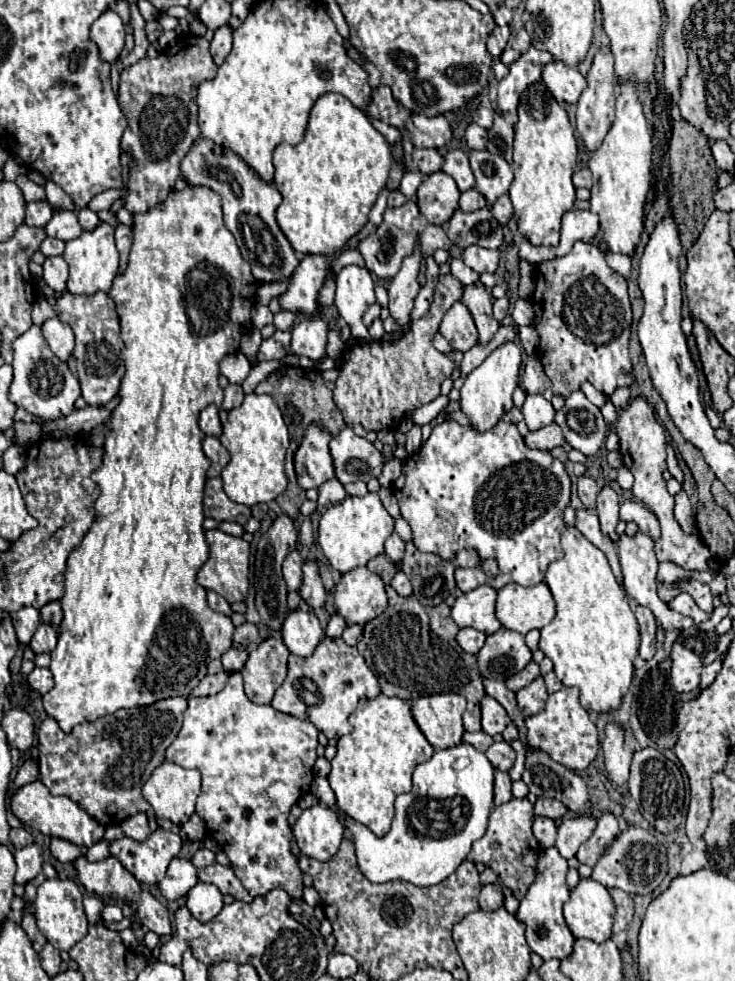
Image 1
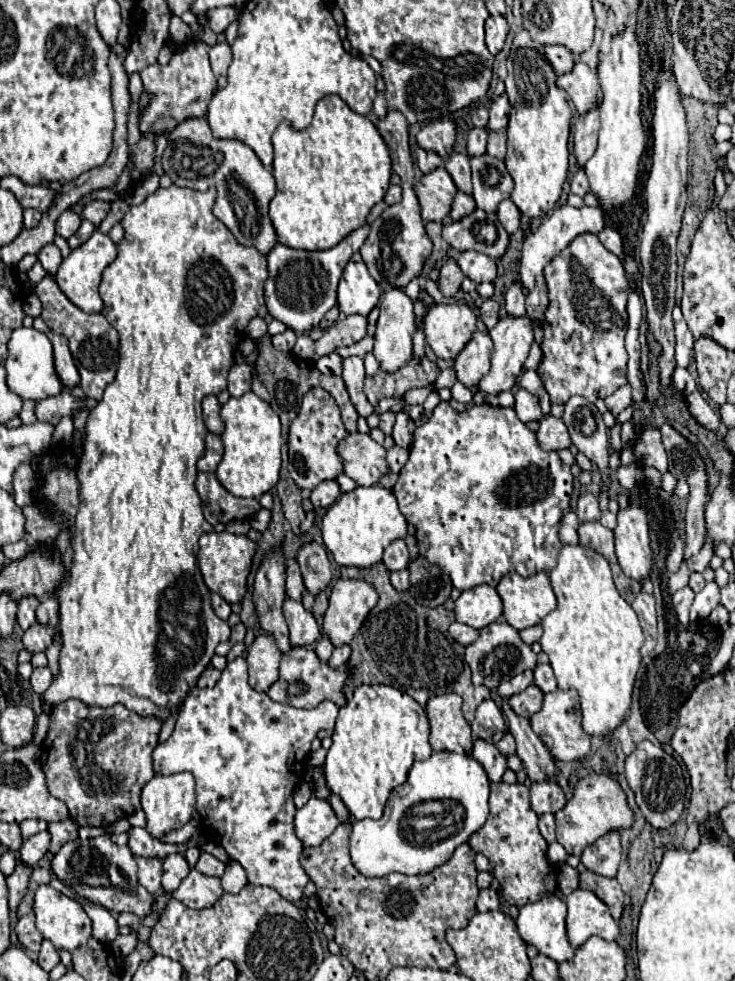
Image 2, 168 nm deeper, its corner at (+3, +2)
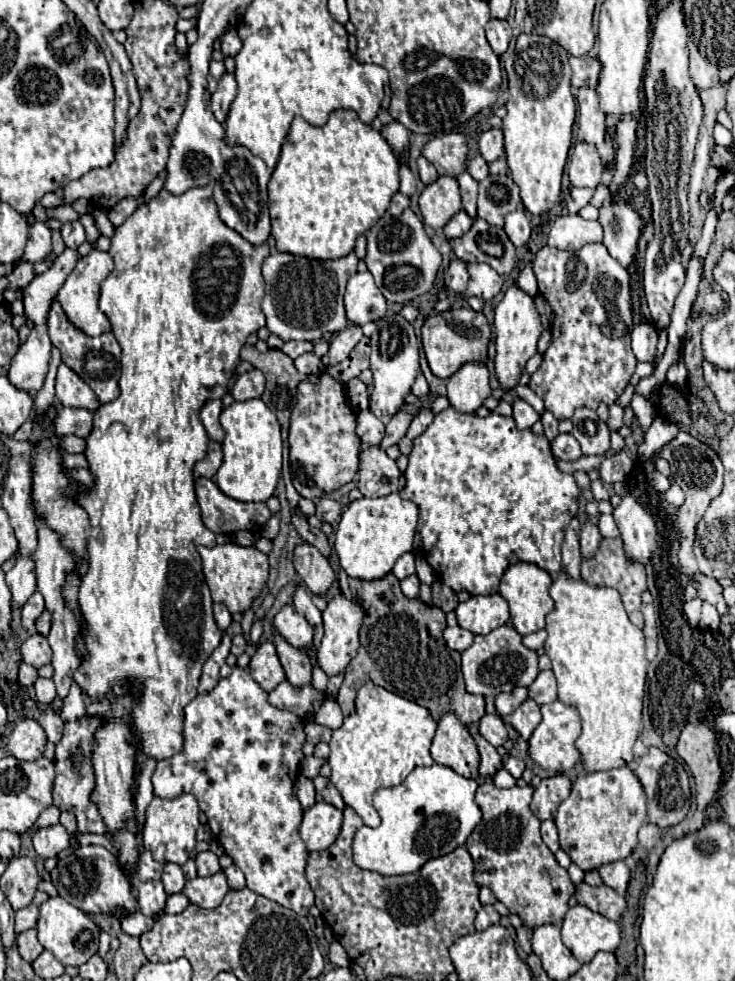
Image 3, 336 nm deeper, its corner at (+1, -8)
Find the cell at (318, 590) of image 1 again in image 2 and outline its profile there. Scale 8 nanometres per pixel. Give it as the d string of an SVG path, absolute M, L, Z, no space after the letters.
M318 543L302 545L296 555L296 561L300 565L304 585L312 595L326 589L326 585L330 583L330 577L332 577L332 569L330 569L328 553L322 545L318 545Z

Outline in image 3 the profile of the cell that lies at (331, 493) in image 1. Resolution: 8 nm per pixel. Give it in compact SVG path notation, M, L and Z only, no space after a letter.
M322 497L316 507L316 517L324 523L336 523L342 513L342 505L338 501L332 501L328 497Z

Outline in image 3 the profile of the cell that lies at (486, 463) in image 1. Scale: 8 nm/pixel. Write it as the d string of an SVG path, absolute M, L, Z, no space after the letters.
M448 407L434 415L428 429L414 439L408 459L404 471L406 483L400 497L410 499L420 507L418 533L422 537L424 557L434 573L456 593L496 593L508 565L518 561L534 563L550 575L560 573L564 529L578 511L580 489L572 475L562 473L556 467L550 443L544 435L536 435L530 429L516 429L512 417L502 417L498 413L490 413L488 417L464 415Z

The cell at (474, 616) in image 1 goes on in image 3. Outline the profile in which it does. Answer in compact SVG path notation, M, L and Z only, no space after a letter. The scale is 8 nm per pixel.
M474 595L456 607L458 625L474 635L486 635L492 629L506 625L510 619L508 603L502 595Z

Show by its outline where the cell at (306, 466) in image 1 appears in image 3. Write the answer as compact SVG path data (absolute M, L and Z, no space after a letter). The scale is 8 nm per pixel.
M322 373L318 383L300 381L296 407L290 415L290 477L306 499L322 499L356 479L362 441L356 435L356 413L346 401L344 385Z

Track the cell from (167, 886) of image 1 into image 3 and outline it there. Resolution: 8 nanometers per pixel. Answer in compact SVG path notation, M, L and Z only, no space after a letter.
M166 863L164 865L164 873L162 873L162 883L164 883L164 889L168 895L172 893L180 893L184 889L184 873L180 869L180 865L176 863Z

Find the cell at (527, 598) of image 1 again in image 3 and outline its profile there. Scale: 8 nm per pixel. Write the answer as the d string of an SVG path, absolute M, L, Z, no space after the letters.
M520 561L506 569L498 593L508 601L512 625L520 635L528 635L538 629L544 629L544 617L554 609L554 601L548 595L550 585L552 585L552 575L534 563Z

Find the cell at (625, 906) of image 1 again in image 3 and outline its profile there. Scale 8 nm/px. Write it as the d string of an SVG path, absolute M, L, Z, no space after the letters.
M586 883L576 885L576 899L580 905L586 905L588 909L618 921L622 911L626 909L626 901L622 895L618 895L614 889L610 889L608 885L600 885L600 887L590 887Z

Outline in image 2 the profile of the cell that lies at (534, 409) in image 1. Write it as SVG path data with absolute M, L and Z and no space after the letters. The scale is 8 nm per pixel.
M520 389L514 397L516 397L514 411L516 411L516 415L518 415L518 419L520 419L522 423L528 423L528 421L540 421L540 419L544 417L538 399L536 399L532 393L528 393L526 389Z

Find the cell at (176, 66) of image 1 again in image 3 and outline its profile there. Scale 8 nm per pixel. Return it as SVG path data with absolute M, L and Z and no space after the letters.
M210 61L210 71L208 71L208 91L214 93L216 91L216 85L218 85L218 79L226 73L224 69L224 63L222 61Z

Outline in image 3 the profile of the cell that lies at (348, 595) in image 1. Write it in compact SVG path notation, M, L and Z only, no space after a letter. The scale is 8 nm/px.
M336 595L328 603L328 607L322 611L324 637L322 637L322 645L320 645L318 653L316 653L316 663L324 669L324 673L328 677L344 673L348 663L356 657L356 651L358 651L358 629L360 629L362 617L364 617L362 607L358 603L346 599L344 595Z

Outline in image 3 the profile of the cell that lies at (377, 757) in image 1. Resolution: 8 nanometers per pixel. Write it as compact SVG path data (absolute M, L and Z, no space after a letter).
M372 681L364 683L354 701L354 713L344 717L342 727L334 729L328 763L332 767L330 781L340 791L346 805L350 805L368 827L380 825L380 817L372 805L372 793L380 787L400 785L408 773L418 767L430 767L430 741L438 723L430 711L414 701L408 701Z

